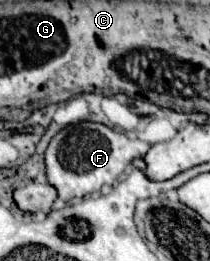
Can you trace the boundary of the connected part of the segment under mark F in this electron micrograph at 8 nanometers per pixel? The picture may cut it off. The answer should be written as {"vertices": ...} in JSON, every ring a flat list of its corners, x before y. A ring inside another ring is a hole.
{"vertices":[[79,122,75,126,63,128,49,142,45,152,47,180,57,188,59,198,63,198,65,202,83,198,85,194,99,192,103,184,113,184,113,180,125,170,125,166,135,158,145,156,149,148,149,142,129,138,127,134,117,132,109,126,97,122]]}

